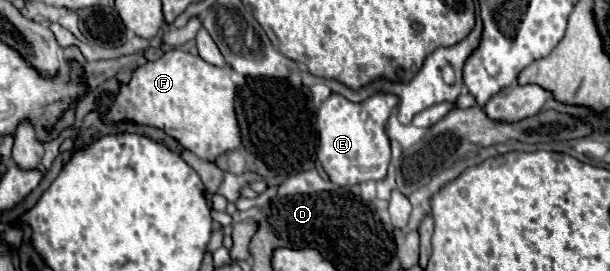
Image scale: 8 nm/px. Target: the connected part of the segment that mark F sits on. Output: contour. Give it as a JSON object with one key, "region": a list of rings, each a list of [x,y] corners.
{"region":[[[169,49],[161,59],[141,65],[129,85],[121,85],[105,119],[115,123],[129,119],[137,125],[153,125],[203,161],[213,163],[221,153],[243,147],[231,73],[229,67],[215,67],[187,51]]]}

